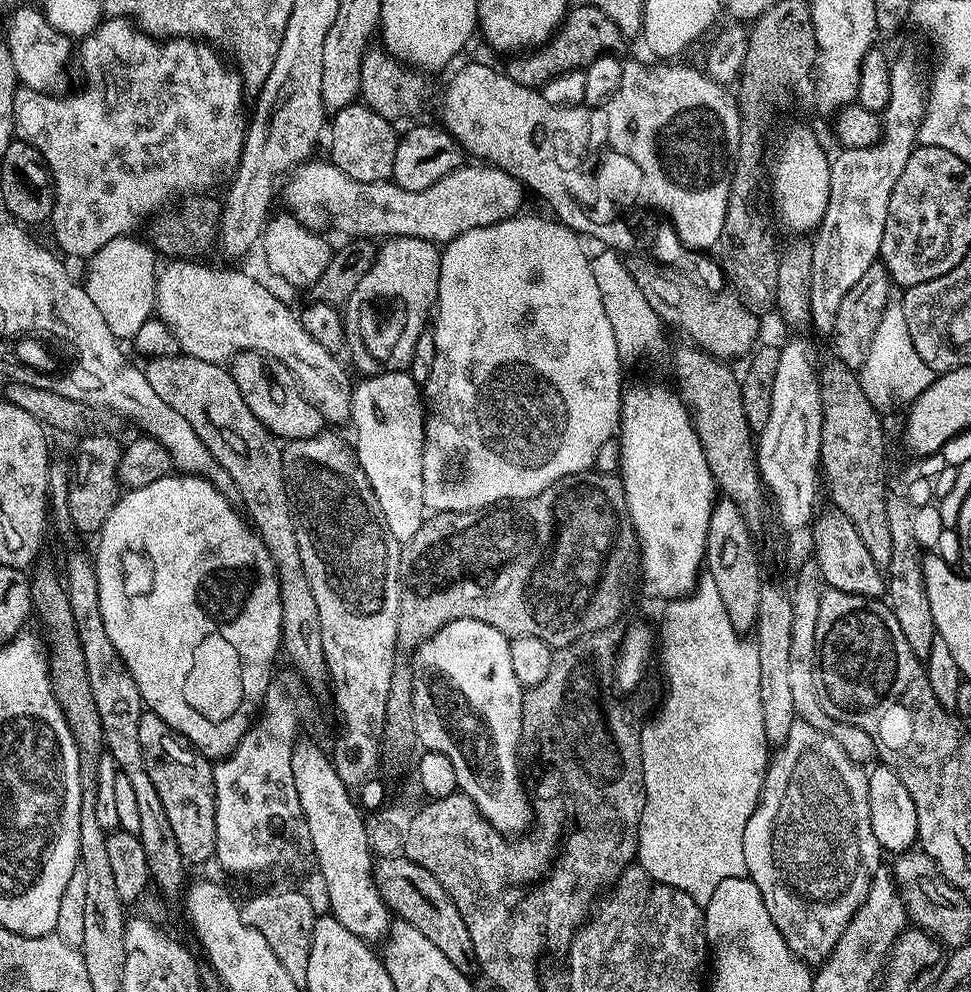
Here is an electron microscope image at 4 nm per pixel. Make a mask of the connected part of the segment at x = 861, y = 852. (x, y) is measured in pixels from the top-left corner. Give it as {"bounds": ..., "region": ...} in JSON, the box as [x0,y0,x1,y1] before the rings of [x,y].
{"bounds":[742,719,882,966],"region":[[[797,719],[796,723],[790,726],[790,732],[786,734],[784,741],[771,753],[768,769],[764,775],[764,785],[760,791],[760,801],[754,814],[750,814],[750,822],[746,822],[746,834],[742,834],[742,854],[746,854],[748,879],[754,882],[754,886],[758,886],[758,890],[762,894],[762,902],[766,902],[766,910],[770,910],[770,918],[774,922],[774,926],[778,926],[782,938],[790,946],[792,953],[809,966],[823,964],[834,950],[838,938],[842,938],[842,934],[846,930],[850,918],[858,910],[858,906],[862,906],[862,902],[870,890],[870,882],[881,867],[882,849],[880,843],[874,838],[874,829],[870,826],[868,772],[861,765],[855,764],[846,754],[846,750],[842,750],[842,746],[838,746],[838,742],[834,742],[834,738],[830,738],[830,734],[822,734],[822,730],[814,730],[814,726],[810,726],[810,722],[802,722]]]}

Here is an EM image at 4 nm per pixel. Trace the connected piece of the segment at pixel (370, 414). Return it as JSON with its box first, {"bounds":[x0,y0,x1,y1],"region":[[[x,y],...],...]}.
{"bounds":[350,371,426,542],"region":[[[408,371],[402,372],[383,372],[377,376],[364,376],[355,381],[352,389],[352,419],[350,428],[356,431],[356,444],[354,440],[354,451],[358,462],[362,466],[362,470],[366,474],[366,478],[370,478],[370,486],[374,490],[374,498],[378,498],[378,506],[380,513],[384,519],[384,524],[388,528],[388,533],[401,542],[406,542],[410,538],[414,538],[414,534],[418,534],[418,530],[423,526],[426,519],[426,509],[424,499],[422,498],[422,450],[424,449],[424,401],[422,399],[422,388],[414,382],[414,378]]]}

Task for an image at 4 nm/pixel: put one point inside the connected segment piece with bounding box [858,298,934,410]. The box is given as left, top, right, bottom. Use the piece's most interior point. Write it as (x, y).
(893, 370)

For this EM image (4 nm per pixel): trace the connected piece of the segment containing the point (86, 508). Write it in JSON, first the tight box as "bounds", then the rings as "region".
{"bounds":[68,434,122,533],"region":[[[112,434],[79,437],[76,461],[71,461],[68,477],[68,505],[75,531],[99,533],[106,518],[110,518],[110,510],[114,510],[114,506],[120,501],[122,485],[118,478],[118,462],[122,444],[116,439]]]}

